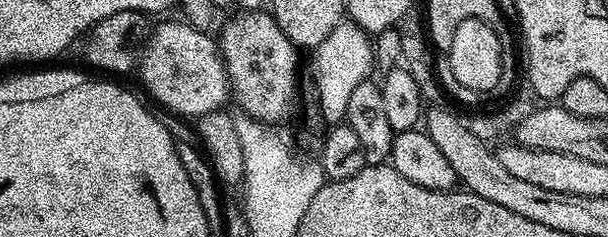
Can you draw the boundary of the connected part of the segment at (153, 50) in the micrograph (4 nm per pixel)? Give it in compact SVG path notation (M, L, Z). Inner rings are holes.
M166 20L155 27L140 53L140 72L142 68L142 84L163 104L167 113L179 118L197 118L204 114L221 112L232 100L230 79L226 74L219 45L210 32L201 32L191 24L178 20Z

